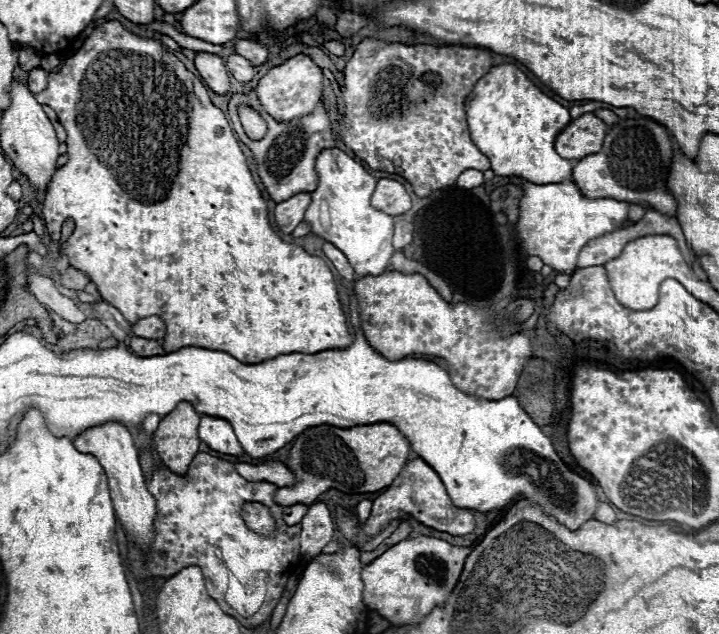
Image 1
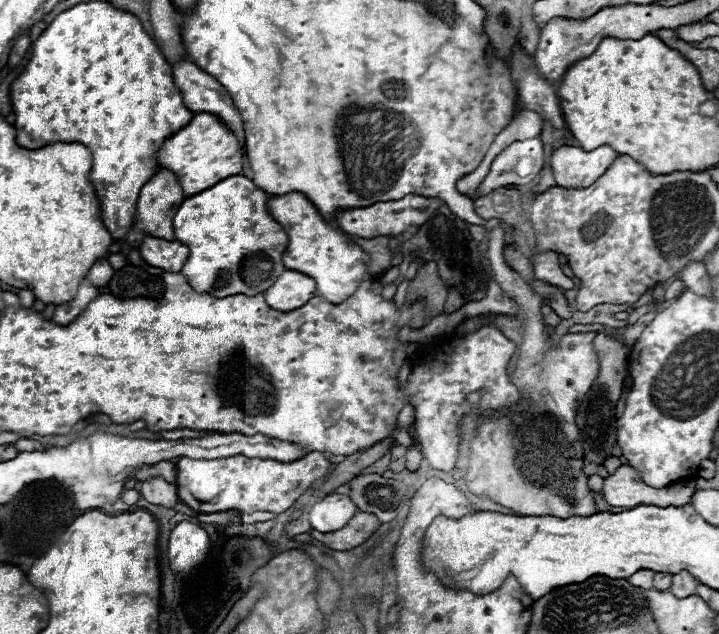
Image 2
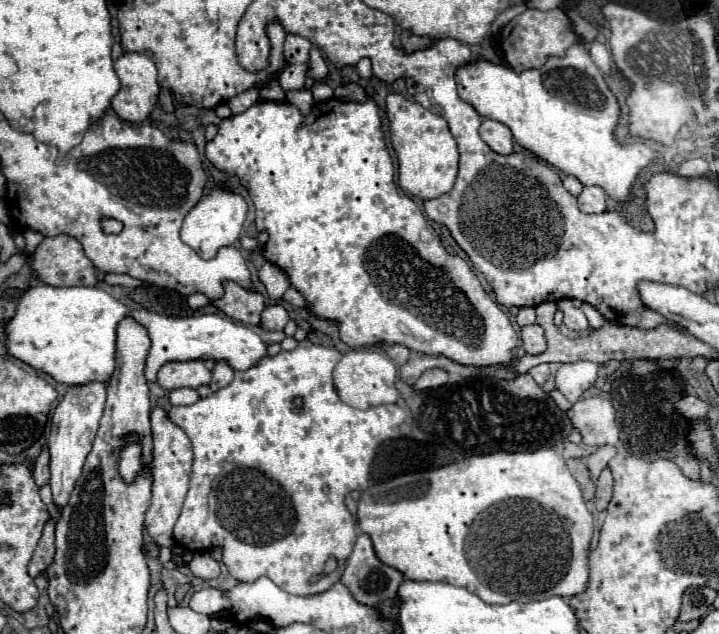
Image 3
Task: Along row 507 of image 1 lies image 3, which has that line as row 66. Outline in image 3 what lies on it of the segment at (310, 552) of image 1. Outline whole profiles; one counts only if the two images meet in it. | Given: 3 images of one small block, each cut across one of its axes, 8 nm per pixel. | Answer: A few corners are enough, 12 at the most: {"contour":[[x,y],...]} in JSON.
{"contour":[[316,46],[310,50],[308,76],[322,80],[328,68]]}

